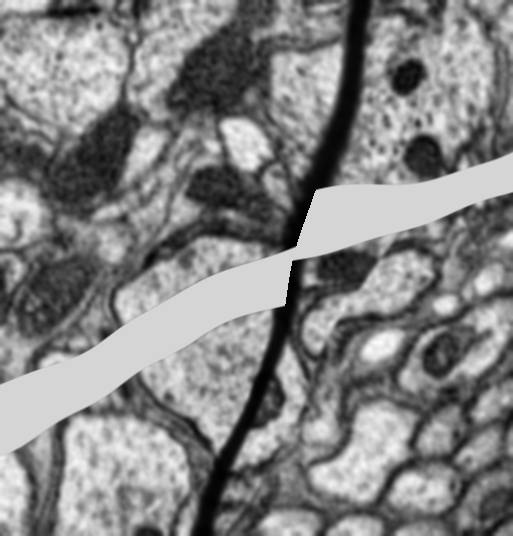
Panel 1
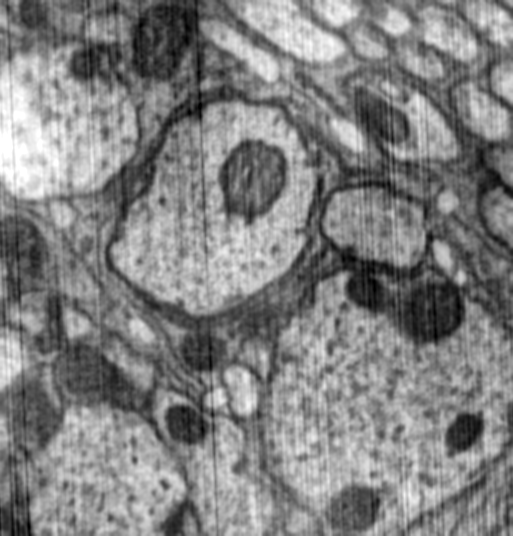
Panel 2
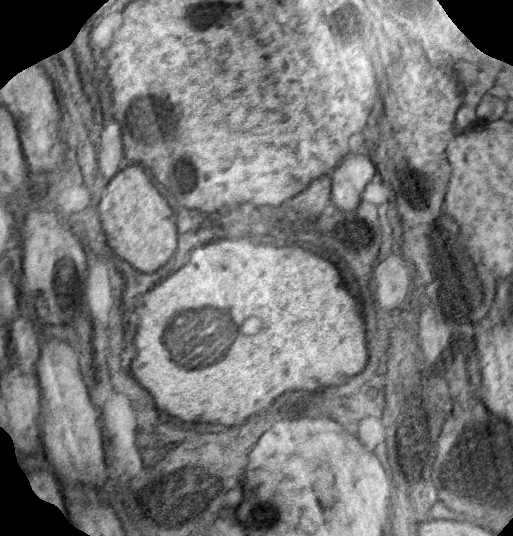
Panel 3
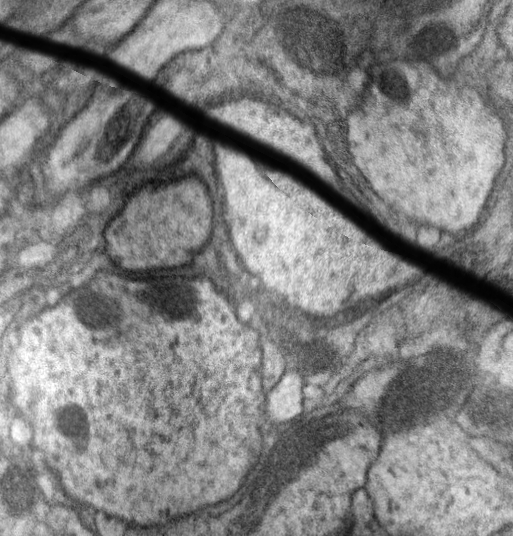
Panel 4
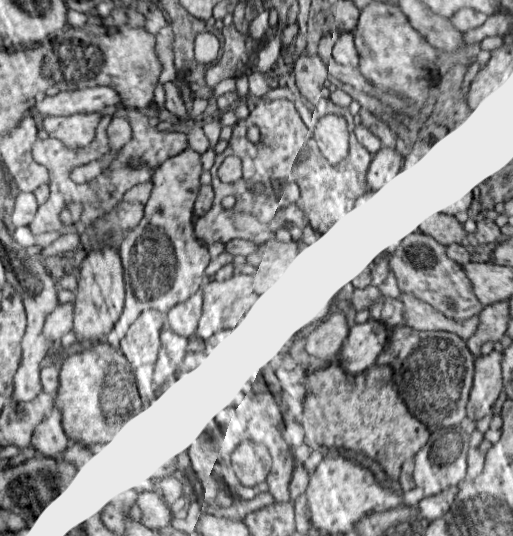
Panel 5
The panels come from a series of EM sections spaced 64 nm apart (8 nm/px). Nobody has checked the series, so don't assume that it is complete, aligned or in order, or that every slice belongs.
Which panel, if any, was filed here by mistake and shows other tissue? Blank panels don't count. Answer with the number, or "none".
5

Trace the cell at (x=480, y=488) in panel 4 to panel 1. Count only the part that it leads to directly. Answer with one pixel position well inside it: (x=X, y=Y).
(x=64, y=70)

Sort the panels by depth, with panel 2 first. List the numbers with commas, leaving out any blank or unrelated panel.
2, 3, 4, 1

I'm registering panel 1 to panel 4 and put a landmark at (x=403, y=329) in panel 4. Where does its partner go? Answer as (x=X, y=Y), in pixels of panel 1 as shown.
(x=121, y=232)

